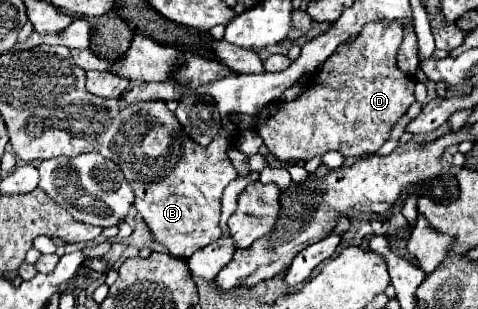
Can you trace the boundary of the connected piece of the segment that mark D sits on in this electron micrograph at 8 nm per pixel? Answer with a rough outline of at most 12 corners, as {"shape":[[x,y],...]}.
{"shape":[[400,22],[340,44],[258,112],[284,162],[374,154],[414,102]]}

